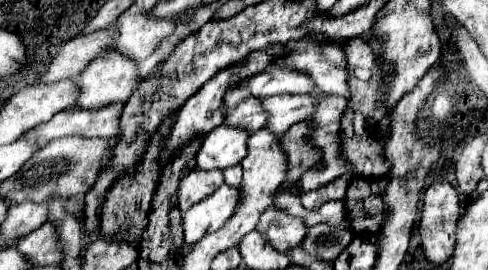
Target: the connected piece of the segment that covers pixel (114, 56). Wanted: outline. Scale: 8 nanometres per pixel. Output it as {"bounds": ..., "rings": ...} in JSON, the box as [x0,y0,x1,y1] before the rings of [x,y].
{"bounds":[76,51,140,109],"rings":[[[112,51],[110,55],[102,55],[98,59],[94,59],[86,71],[82,71],[76,79],[76,83],[80,85],[80,97],[76,101],[78,107],[82,109],[94,109],[94,107],[106,107],[110,103],[126,103],[132,95],[132,91],[136,89],[140,81],[140,73],[138,73],[138,67],[132,59]]]}

